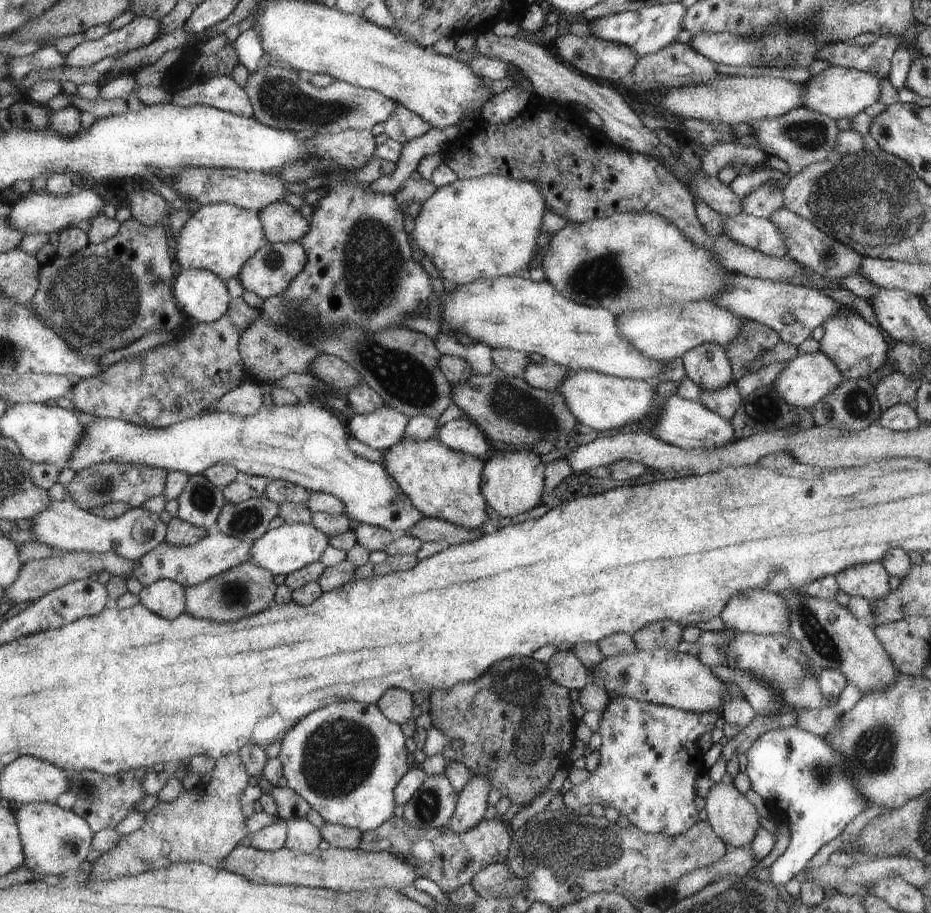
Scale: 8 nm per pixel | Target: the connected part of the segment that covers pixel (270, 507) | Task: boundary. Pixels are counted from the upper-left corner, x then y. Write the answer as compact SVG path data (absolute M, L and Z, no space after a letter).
M263 494L240 504L226 501L218 515L218 528L225 535L253 542L269 531L270 522L280 512L278 505Z

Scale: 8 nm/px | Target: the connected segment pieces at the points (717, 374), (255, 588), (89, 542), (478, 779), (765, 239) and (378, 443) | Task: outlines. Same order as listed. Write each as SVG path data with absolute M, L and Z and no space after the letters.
M706 342L689 349L681 356L687 377L704 390L720 390L734 381L726 349Z
M248 562L239 564L214 576L213 579L205 580L202 584L185 588L185 612L196 618L208 618L218 622L230 622L230 620L240 620L244 616L258 614L270 606L270 602L277 594L274 575Z
M74 500L53 501L50 508L46 508L33 519L33 523L31 530L36 534L36 541L48 544L60 553L63 551L116 552L126 560L133 561L164 542L168 530L168 524L160 518L159 513L150 512L142 507L129 507L124 516L116 520L108 520L92 511L80 508Z
M474 776L457 796L457 807L446 824L452 832L464 833L474 828L484 818L488 806L486 796L490 792L490 780L486 776Z
M740 212L732 218L722 216L722 226L722 234L766 256L784 258L788 252L782 232L768 219Z
M385 404L368 414L356 414L348 422L348 430L366 446L385 451L401 442L409 422L406 414Z

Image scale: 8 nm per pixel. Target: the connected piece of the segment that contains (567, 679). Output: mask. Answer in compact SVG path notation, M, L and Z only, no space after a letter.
M556 651L546 662L550 678L564 688L581 690L590 681L589 669L574 652Z

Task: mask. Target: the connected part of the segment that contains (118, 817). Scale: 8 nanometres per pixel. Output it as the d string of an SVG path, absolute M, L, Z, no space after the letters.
M135 768L108 775L92 769L71 770L72 788L69 792L74 792L78 797L78 802L74 804L74 812L88 820L94 834L105 828L116 829L128 816L128 812L134 811L138 800L142 800L142 780L146 778L146 772L146 768Z

